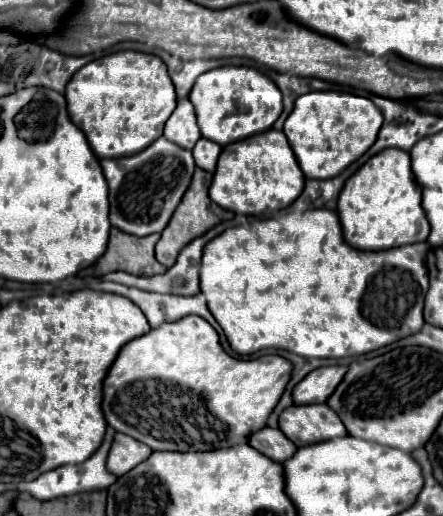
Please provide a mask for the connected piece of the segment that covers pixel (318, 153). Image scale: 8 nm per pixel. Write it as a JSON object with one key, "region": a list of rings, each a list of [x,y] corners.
{"region":[[[314,91],[298,97],[294,111],[284,121],[284,133],[308,179],[332,179],[340,175],[374,145],[380,127],[382,113],[368,97],[340,91]]]}

